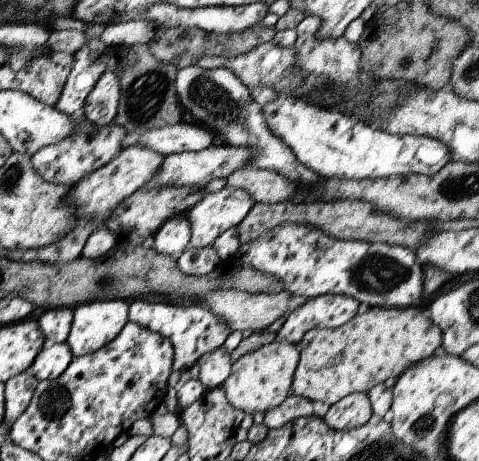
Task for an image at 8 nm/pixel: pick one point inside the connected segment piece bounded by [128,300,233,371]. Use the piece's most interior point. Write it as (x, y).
(193, 330)

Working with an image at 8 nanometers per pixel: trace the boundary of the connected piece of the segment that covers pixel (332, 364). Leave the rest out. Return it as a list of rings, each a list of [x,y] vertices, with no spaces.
[[[417,306],[370,307],[338,328],[316,327],[304,334],[298,344],[300,362],[294,372],[292,391],[332,406],[349,394],[367,393],[390,377],[398,378],[410,366],[430,358],[440,346],[442,330]]]

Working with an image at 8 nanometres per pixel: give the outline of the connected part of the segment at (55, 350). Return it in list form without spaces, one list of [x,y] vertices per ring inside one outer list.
[[[66,342],[47,343],[42,347],[40,354],[36,356],[36,360],[32,362],[29,369],[39,381],[54,380],[70,366],[73,357]]]

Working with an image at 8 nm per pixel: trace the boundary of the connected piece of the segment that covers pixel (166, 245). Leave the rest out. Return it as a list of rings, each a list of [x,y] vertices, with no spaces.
[[[186,214],[172,216],[170,220],[166,219],[164,224],[153,234],[149,241],[156,252],[160,254],[176,254],[187,249],[192,236],[190,222]]]

